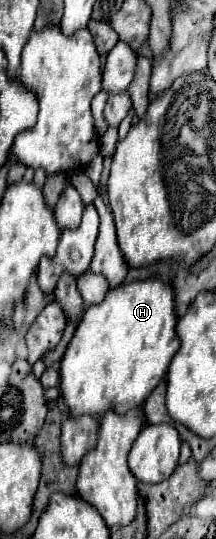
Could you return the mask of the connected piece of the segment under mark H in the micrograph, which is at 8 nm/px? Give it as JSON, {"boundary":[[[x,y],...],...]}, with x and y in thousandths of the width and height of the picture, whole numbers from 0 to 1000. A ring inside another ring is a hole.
{"boundary":[[[704,516],[704,519],[676,519],[676,523],[611,523],[611,527],[583,527],[583,531],[546,531],[546,534],[509,534],[509,542],[491,545],[491,553],[463,560],[463,564],[435,564],[417,568],[398,579],[389,579],[389,590],[370,594],[333,631],[315,635],[296,657],[287,657],[287,668],[278,668],[278,720],[287,720],[287,738],[296,746],[315,750],[324,757],[324,772],[481,772],[500,761],[528,761],[528,764],[556,764],[556,768],[583,768],[593,761],[630,757],[630,753],[657,753],[676,735],[731,716],[731,709],[759,701],[769,694],[769,683],[796,668],[796,660],[824,653],[833,646],[833,631],[815,623],[815,586],[806,586],[806,538],[778,523],[741,523],[731,516]]]}

